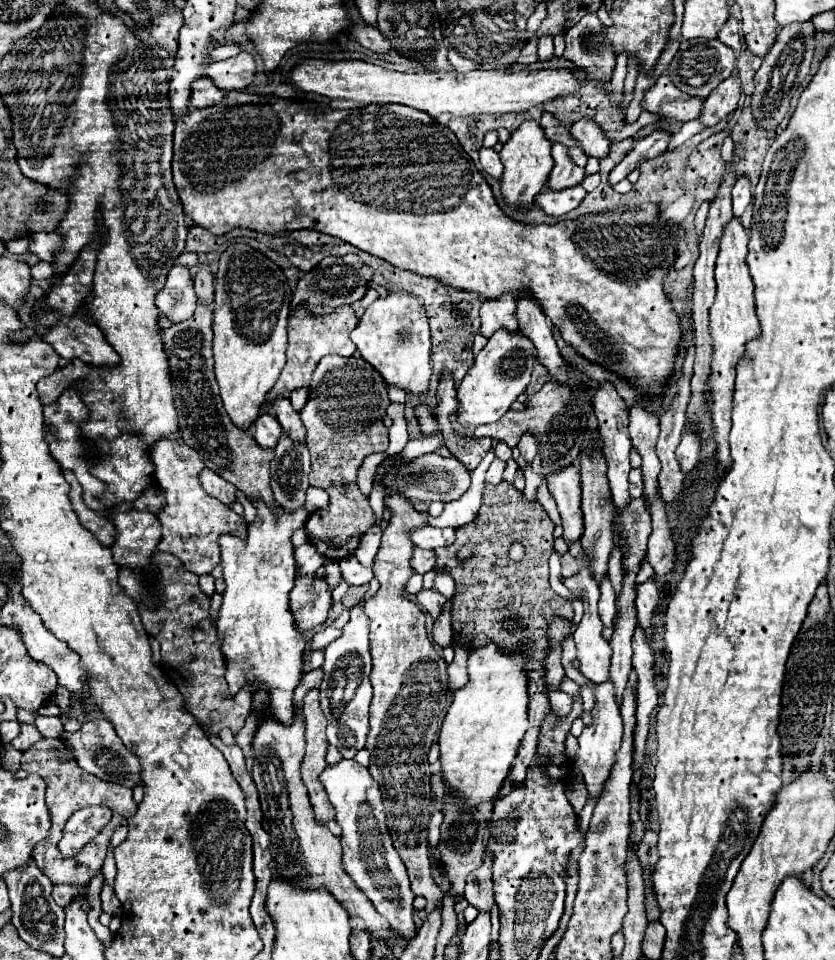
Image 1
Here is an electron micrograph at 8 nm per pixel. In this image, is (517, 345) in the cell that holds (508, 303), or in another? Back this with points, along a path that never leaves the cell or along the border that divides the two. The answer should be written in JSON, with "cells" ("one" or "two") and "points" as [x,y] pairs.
{"cells":"two","points":[[488,338],[490,336],[493,336],[494,332],[499,331],[500,328],[508,329],[510,330],[510,332],[515,332],[516,330],[519,330]]}

